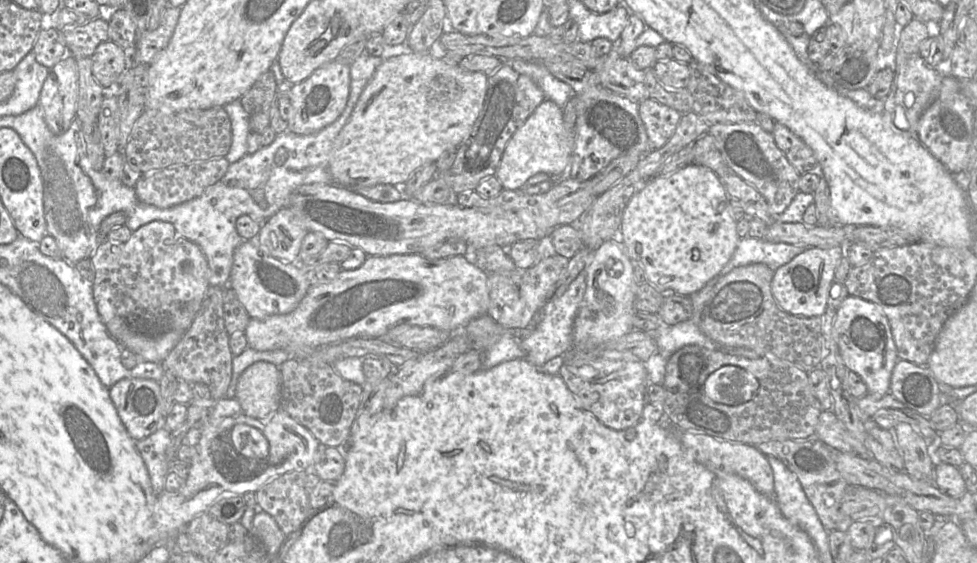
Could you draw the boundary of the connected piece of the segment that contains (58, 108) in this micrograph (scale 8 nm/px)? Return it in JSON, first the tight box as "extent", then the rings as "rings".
{"extent":[39,53,78,135],"rings":[[[68,53],[50,69],[39,98],[45,122],[53,134],[61,135],[69,129],[72,121],[76,118],[77,98],[78,65],[76,58]]]}

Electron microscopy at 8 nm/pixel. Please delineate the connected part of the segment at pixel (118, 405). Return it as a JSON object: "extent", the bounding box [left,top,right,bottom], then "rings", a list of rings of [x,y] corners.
{"extent":[109,378,165,441],"rings":[[[125,378],[109,388],[109,396],[123,426],[134,441],[140,441],[165,426],[159,382]]]}

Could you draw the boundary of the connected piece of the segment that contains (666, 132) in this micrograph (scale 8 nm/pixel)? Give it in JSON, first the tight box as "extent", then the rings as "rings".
{"extent":[639,98,682,150],"rings":[[[647,98],[639,103],[639,116],[646,129],[650,150],[658,150],[673,136],[682,114]]]}

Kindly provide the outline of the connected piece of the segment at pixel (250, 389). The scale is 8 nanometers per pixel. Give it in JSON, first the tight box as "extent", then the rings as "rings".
{"extent":[236,361,280,418],"rings":[[[259,361],[249,366],[238,379],[236,399],[242,412],[253,418],[268,418],[280,410],[279,368],[266,361]]]}

